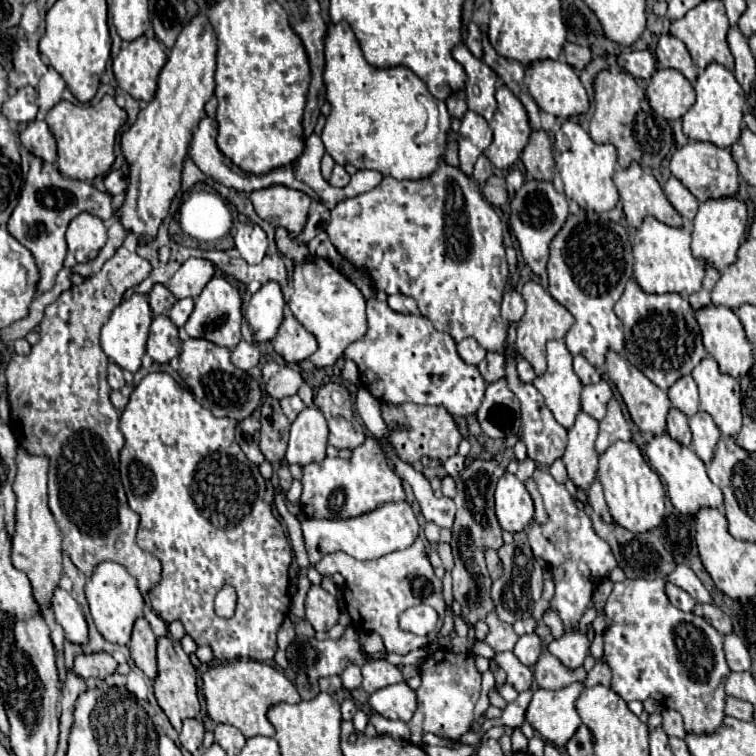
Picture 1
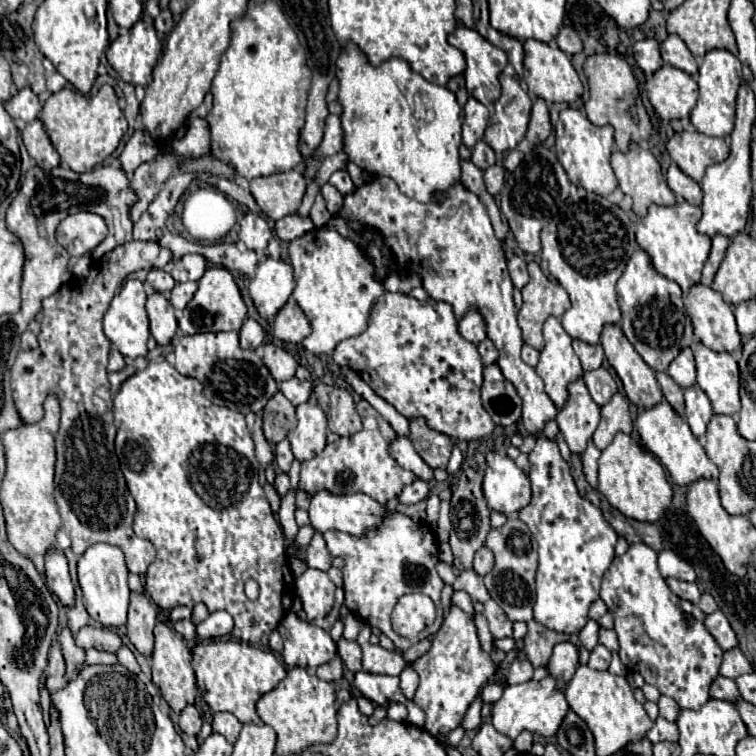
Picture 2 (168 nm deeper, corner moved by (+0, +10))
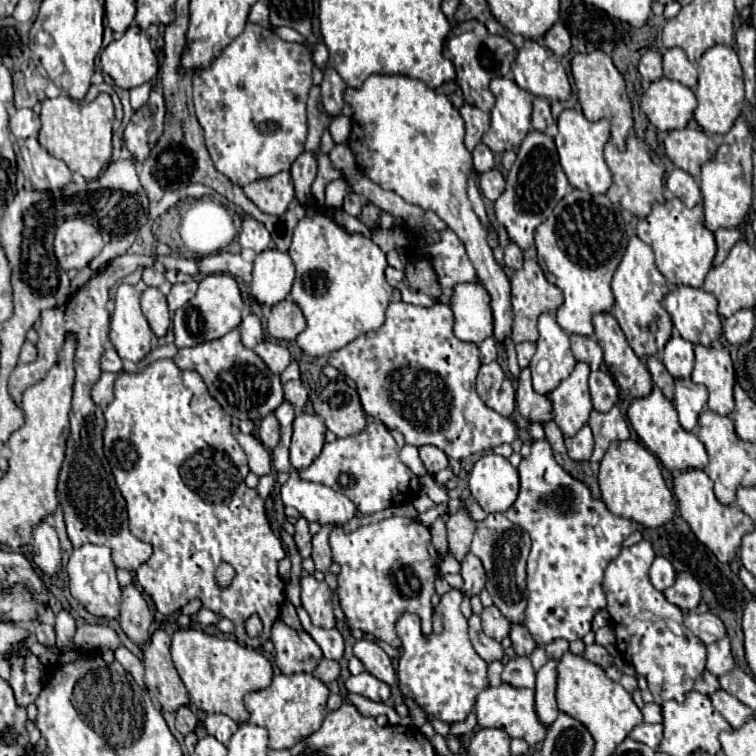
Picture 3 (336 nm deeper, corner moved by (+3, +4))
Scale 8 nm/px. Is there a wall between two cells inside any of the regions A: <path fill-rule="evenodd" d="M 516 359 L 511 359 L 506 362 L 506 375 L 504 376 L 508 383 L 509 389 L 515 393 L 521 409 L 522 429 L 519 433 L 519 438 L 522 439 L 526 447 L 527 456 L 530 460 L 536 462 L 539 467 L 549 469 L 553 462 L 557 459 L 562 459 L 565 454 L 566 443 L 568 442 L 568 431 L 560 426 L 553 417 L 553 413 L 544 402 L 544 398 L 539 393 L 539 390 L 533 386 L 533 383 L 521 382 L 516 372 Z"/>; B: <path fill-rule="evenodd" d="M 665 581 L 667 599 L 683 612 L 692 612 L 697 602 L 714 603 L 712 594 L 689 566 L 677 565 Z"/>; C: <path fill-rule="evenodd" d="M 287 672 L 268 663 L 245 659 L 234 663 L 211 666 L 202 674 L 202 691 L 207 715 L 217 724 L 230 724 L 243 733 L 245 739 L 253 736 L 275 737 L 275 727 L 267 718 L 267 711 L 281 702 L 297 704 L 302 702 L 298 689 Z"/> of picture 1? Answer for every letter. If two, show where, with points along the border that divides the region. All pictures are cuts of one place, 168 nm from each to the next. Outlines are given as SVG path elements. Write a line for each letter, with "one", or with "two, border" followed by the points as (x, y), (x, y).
A: one
B: two, border (666, 581), (668, 580), (681, 587), (696, 602)
C: one

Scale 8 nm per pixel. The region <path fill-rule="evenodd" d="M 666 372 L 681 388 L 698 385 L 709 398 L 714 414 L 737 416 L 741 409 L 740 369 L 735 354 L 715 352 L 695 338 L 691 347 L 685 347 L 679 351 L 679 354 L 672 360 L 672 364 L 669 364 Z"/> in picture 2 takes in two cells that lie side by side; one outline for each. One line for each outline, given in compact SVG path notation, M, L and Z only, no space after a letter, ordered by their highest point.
M696 338L691 348L696 362L696 385L709 398L713 413L737 416L741 409L737 356L715 352Z
M682 348L672 360L672 364L669 364L666 372L681 388L696 385L696 362L692 348Z

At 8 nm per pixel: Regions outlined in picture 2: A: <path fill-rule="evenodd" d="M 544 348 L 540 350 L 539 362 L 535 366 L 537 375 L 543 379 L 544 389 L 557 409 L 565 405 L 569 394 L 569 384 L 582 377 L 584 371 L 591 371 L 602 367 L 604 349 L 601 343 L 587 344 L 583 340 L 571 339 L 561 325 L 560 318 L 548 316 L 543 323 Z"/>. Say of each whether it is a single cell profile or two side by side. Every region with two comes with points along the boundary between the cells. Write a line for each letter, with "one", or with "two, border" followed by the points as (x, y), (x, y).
A: two, border (572, 339), (571, 347), (584, 370)

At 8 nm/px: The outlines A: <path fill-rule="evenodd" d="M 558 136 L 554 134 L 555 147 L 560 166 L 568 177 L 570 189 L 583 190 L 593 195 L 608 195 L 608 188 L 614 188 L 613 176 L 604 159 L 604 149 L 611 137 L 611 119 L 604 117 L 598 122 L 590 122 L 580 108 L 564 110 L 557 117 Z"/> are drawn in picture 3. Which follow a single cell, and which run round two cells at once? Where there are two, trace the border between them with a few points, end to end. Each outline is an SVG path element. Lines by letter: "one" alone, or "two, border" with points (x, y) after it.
A: one

